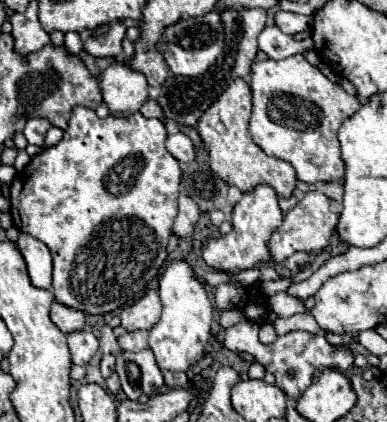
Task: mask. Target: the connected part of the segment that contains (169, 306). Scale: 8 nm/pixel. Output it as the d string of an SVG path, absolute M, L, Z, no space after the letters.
M175 260L165 270L159 286L159 296L163 304L163 314L161 320L149 330L149 348L153 350L157 366L161 370L187 372L205 354L205 346L211 336L211 322L213 322L211 302L207 298L205 286L193 276L191 266L183 260Z

